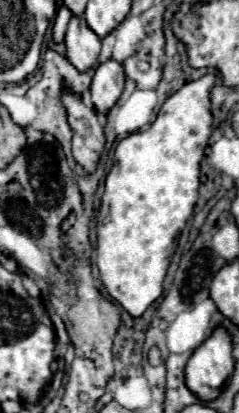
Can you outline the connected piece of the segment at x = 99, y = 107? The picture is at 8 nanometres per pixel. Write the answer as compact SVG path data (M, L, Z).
M108 60L96 68L90 94L92 104L98 114L108 114L112 106L118 102L124 90L124 70L116 60Z

